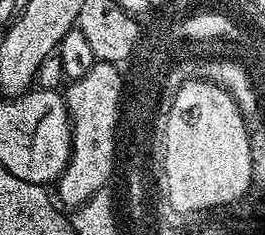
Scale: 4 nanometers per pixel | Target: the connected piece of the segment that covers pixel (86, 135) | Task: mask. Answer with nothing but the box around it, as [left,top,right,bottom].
[56,60,123,206]

